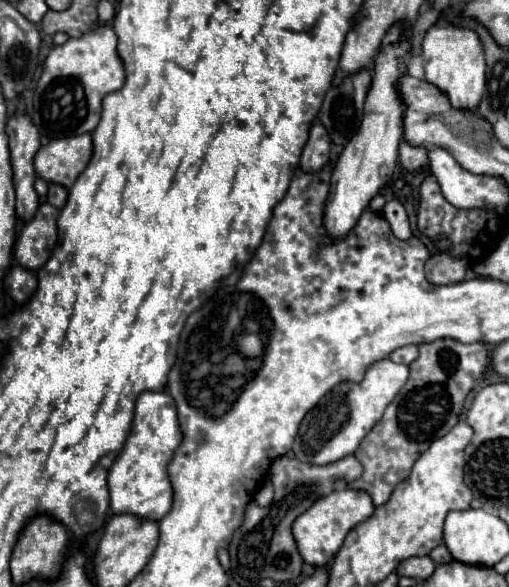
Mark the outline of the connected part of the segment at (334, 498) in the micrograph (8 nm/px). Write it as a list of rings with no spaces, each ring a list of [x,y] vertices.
[[[344,488],[344,490],[334,490],[328,496],[318,498],[318,502],[314,502],[314,506],[310,506],[310,510],[300,514],[294,520],[294,526],[292,526],[292,534],[294,534],[294,540],[296,540],[298,552],[302,554],[302,560],[310,566],[330,564],[330,560],[334,558],[334,554],[342,546],[346,534],[356,524],[370,518],[372,512],[374,512],[374,504],[370,502],[370,496],[362,490]]]

